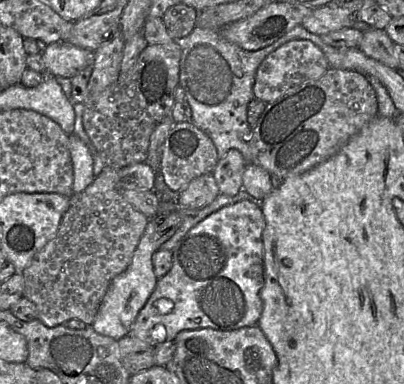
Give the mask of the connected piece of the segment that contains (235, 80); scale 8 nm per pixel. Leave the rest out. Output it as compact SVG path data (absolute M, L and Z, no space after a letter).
M196 25L180 45L179 86L184 89L191 106L191 122L211 138L219 159L228 150L236 149L247 163L253 163L249 149L252 128L247 120L247 107L254 99L256 71L261 62L280 47L280 39L262 49L246 51L224 39L220 31Z

